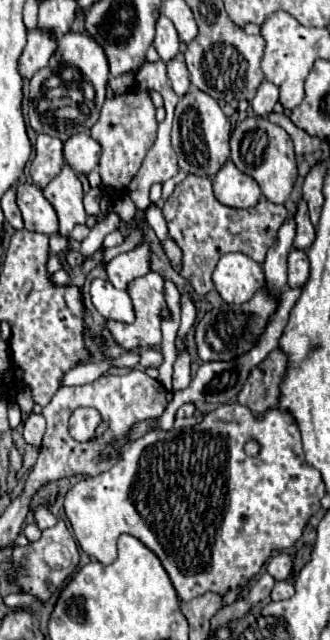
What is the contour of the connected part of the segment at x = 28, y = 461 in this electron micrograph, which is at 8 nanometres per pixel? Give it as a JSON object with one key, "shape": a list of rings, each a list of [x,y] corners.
{"shape":[[[26,445],[25,452],[23,455],[23,467],[17,473],[17,479],[20,480],[24,474],[29,470],[29,468],[33,467],[37,461],[39,455],[39,448],[34,447],[32,445]]]}

